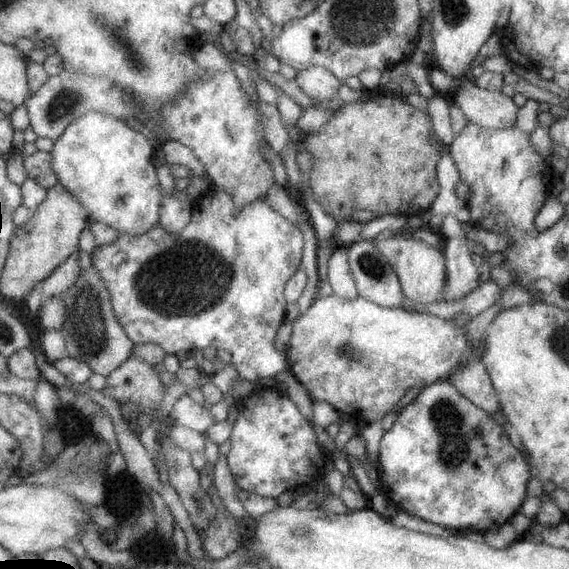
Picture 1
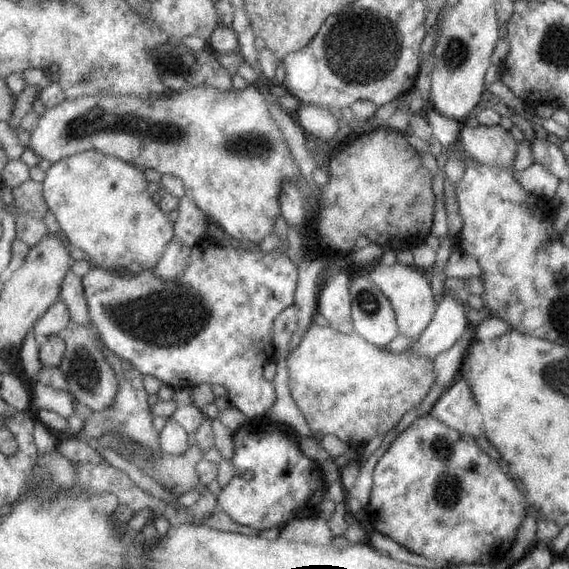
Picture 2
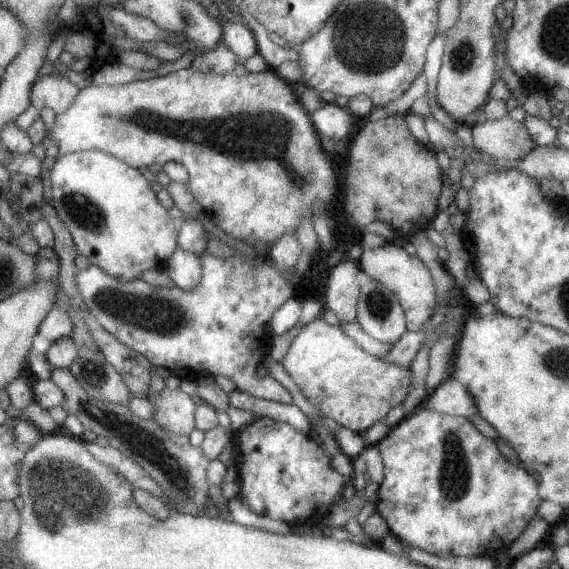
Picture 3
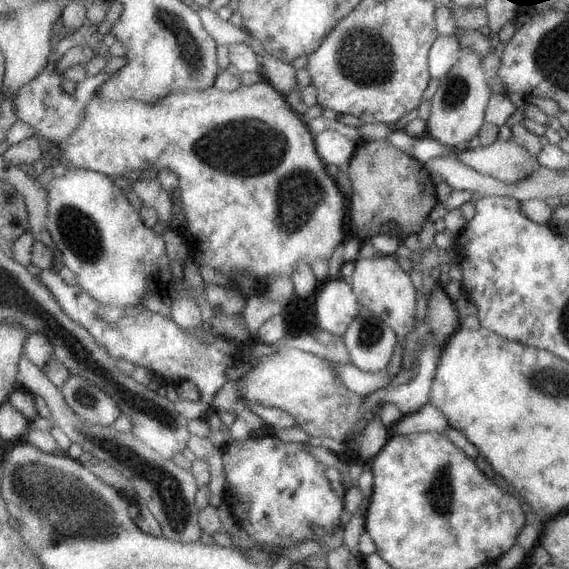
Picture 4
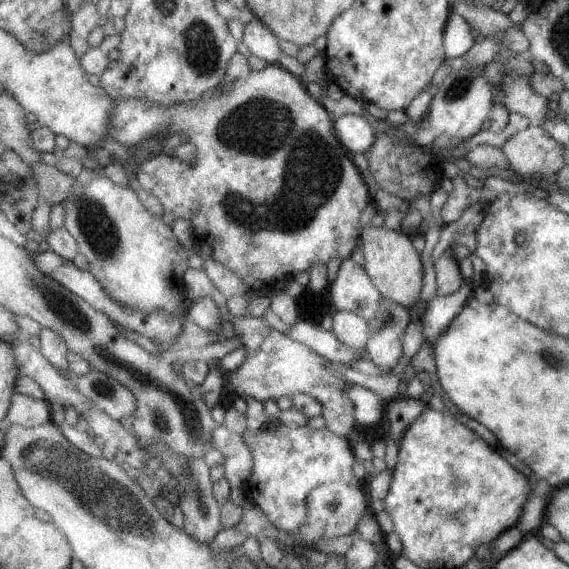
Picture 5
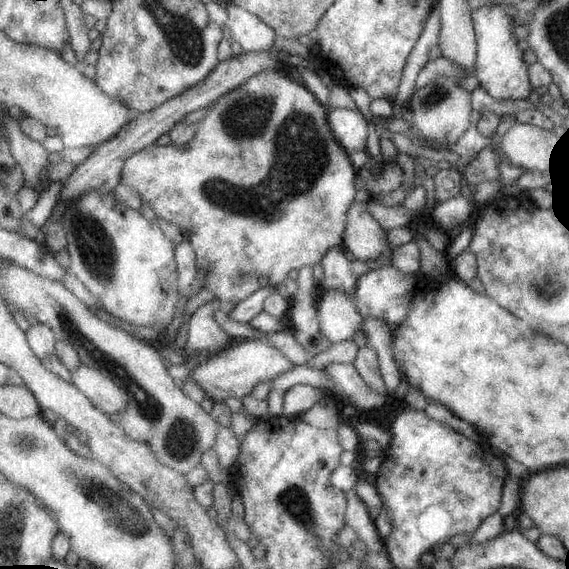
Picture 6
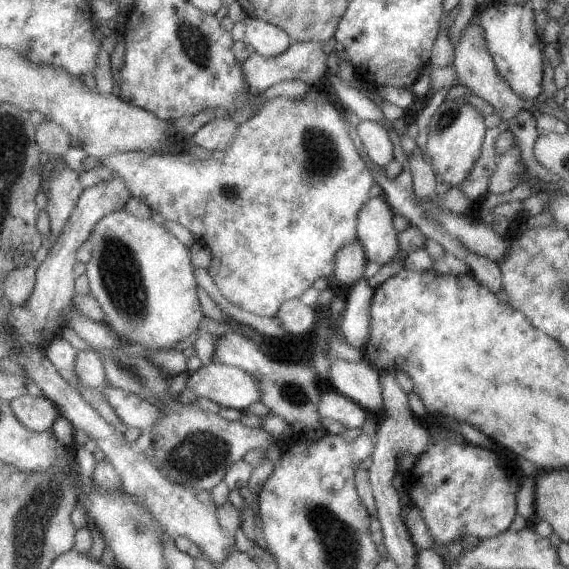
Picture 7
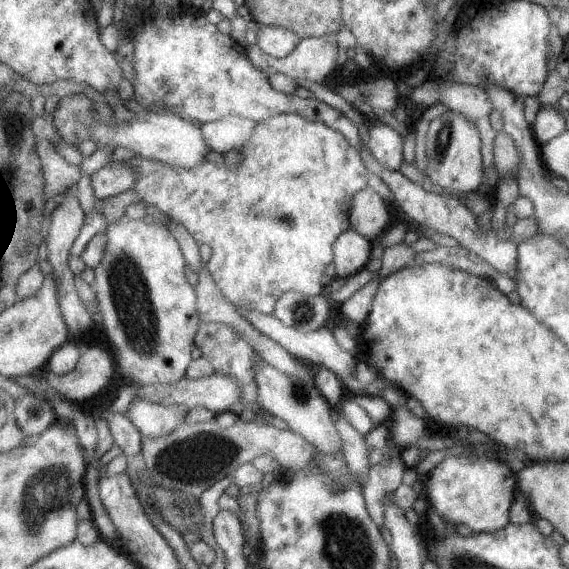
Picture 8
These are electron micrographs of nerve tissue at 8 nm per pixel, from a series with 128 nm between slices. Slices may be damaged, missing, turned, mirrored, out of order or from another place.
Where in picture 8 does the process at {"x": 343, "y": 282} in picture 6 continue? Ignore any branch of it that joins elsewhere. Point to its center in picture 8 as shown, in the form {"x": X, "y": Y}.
{"x": 352, "y": 252}

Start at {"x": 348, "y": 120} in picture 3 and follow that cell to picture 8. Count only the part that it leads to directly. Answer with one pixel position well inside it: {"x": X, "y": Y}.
{"x": 387, "y": 145}

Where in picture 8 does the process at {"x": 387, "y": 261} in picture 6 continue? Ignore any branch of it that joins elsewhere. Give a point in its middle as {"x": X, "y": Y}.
{"x": 370, "y": 215}

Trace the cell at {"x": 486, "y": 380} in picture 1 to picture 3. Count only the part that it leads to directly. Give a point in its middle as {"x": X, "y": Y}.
{"x": 451, "y": 398}

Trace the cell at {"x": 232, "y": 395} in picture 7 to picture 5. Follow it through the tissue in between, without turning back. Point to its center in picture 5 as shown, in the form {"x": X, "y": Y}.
{"x": 277, "y": 366}

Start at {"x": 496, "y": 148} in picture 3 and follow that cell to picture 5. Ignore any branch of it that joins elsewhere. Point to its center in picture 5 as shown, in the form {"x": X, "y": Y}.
{"x": 533, "y": 152}

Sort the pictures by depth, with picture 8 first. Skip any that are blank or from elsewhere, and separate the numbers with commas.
8, 7, 6, 5, 4, 3, 2, 1

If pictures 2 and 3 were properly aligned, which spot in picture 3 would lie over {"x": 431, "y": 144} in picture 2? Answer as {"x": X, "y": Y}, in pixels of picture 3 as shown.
{"x": 433, "y": 134}

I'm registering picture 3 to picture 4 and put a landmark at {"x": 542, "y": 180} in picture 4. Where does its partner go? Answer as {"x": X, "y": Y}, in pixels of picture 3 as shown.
{"x": 552, "y": 159}

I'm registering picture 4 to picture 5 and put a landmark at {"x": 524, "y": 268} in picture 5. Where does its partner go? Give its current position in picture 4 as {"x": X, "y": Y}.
{"x": 512, "y": 288}

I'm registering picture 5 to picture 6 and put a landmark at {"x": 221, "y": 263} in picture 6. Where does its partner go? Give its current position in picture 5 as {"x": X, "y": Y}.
{"x": 238, "y": 272}

